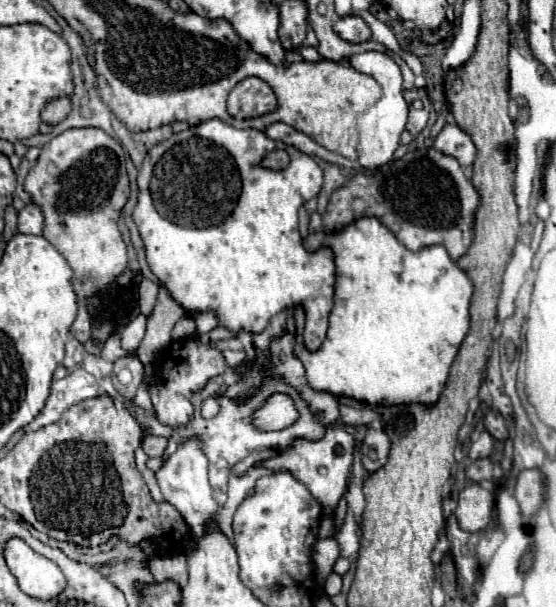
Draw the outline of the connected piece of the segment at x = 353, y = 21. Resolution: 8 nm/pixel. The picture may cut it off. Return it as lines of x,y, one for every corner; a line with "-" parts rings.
344,16
344,18
336,20
334,32
346,42
370,40
370,28
360,16

